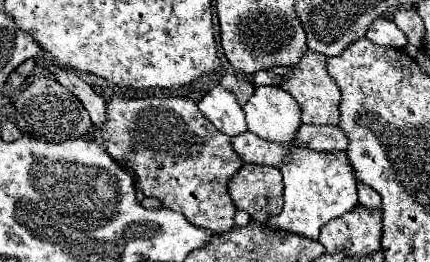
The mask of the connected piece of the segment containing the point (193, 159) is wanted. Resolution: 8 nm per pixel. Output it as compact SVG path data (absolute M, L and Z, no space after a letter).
M146 97L146 99L112 99L108 103L108 123L104 131L94 129L92 139L104 143L106 151L116 159L122 167L132 167L138 175L140 189L148 197L158 197L164 207L180 211L186 215L190 223L196 227L206 227L216 233L230 231L234 227L234 203L228 193L230 179L242 167L240 157L234 153L230 137L222 131L216 131L204 115L200 115L198 105L188 97Z

